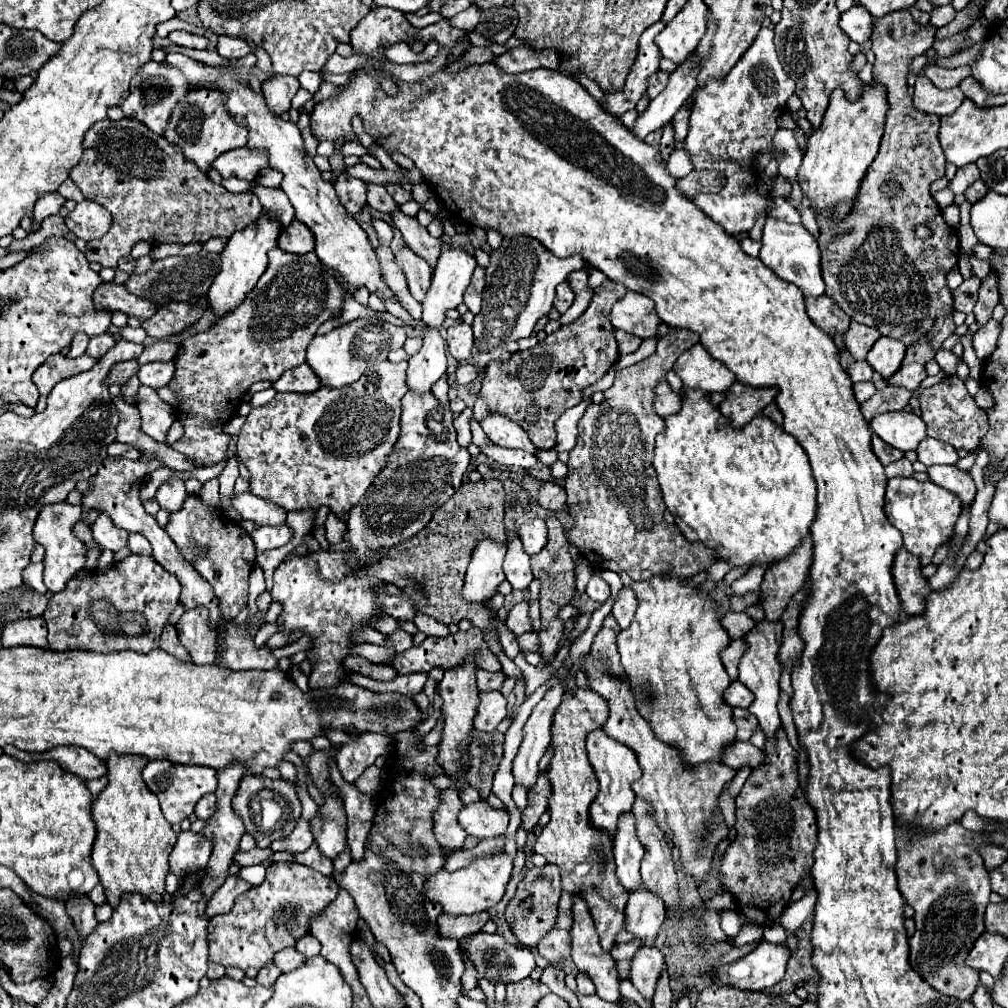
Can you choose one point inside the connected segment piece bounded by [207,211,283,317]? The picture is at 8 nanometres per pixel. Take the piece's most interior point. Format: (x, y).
(244, 258)

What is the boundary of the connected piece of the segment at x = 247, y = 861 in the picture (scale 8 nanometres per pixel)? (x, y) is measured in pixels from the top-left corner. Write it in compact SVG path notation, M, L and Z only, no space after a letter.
M255 847L255 849L247 851L247 853L239 851L235 855L235 861L245 867L245 865L261 865L261 863L267 863L267 861L271 861L271 857L273 857L273 851L271 849L259 849L259 847Z

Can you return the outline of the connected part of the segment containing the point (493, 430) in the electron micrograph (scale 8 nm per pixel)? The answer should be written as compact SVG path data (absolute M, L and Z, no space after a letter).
M489 413L481 427L495 445L507 449L523 449L531 455L537 455L537 447L531 443L527 433L523 433L523 429L517 427L517 423L511 423L511 419L499 413Z

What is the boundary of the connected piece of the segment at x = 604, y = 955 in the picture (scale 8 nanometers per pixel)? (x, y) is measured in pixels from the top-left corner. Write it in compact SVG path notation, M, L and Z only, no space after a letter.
M575 899L573 903L573 963L577 969L585 975L591 977L591 981L597 987L597 995L603 1001L617 1003L621 993L619 993L619 975L615 971L615 961L613 957L599 947L599 937L595 933L591 915L587 911L587 903L583 899Z

